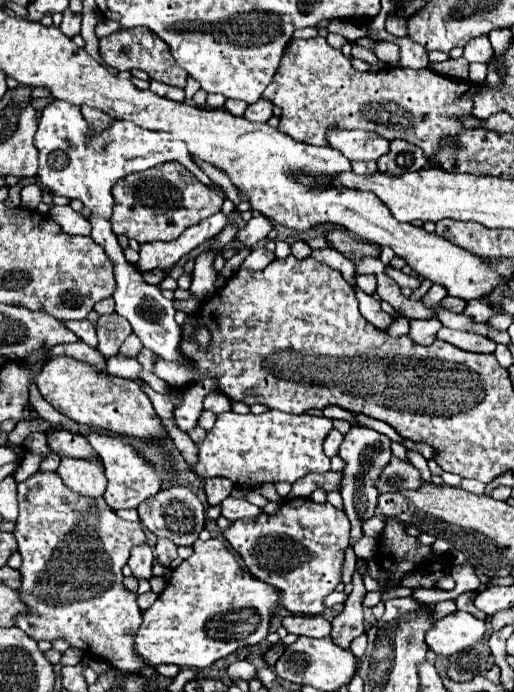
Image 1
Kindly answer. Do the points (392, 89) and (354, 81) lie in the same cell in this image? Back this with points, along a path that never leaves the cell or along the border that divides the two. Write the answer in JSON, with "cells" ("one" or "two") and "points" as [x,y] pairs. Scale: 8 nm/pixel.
{"cells":"one","points":[[376,80]]}

